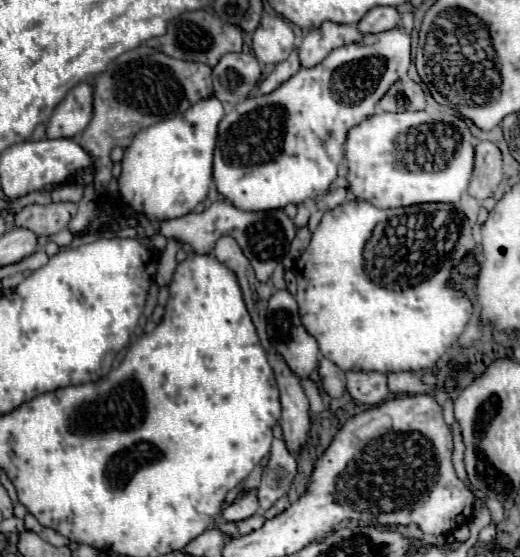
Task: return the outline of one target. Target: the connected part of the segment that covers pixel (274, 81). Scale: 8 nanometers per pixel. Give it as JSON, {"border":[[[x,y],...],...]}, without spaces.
{"border":[[[294,51],[288,59],[284,59],[282,63],[278,63],[274,67],[274,71],[262,81],[260,91],[262,93],[272,93],[276,87],[280,87],[284,81],[288,81],[298,69],[300,69],[300,61],[298,61],[298,53]]]}

